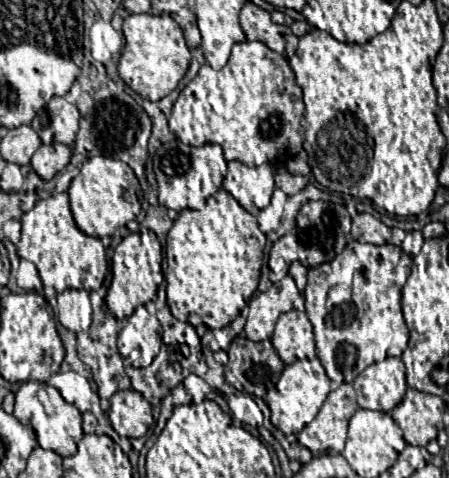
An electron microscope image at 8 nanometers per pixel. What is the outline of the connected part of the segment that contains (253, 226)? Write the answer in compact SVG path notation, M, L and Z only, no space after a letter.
M224 189L216 191L216 195L210 195L202 211L180 211L166 237L166 293L172 315L180 321L204 323L208 329L222 329L232 323L258 287L264 245L266 235L260 231L256 217L242 209L240 203Z

